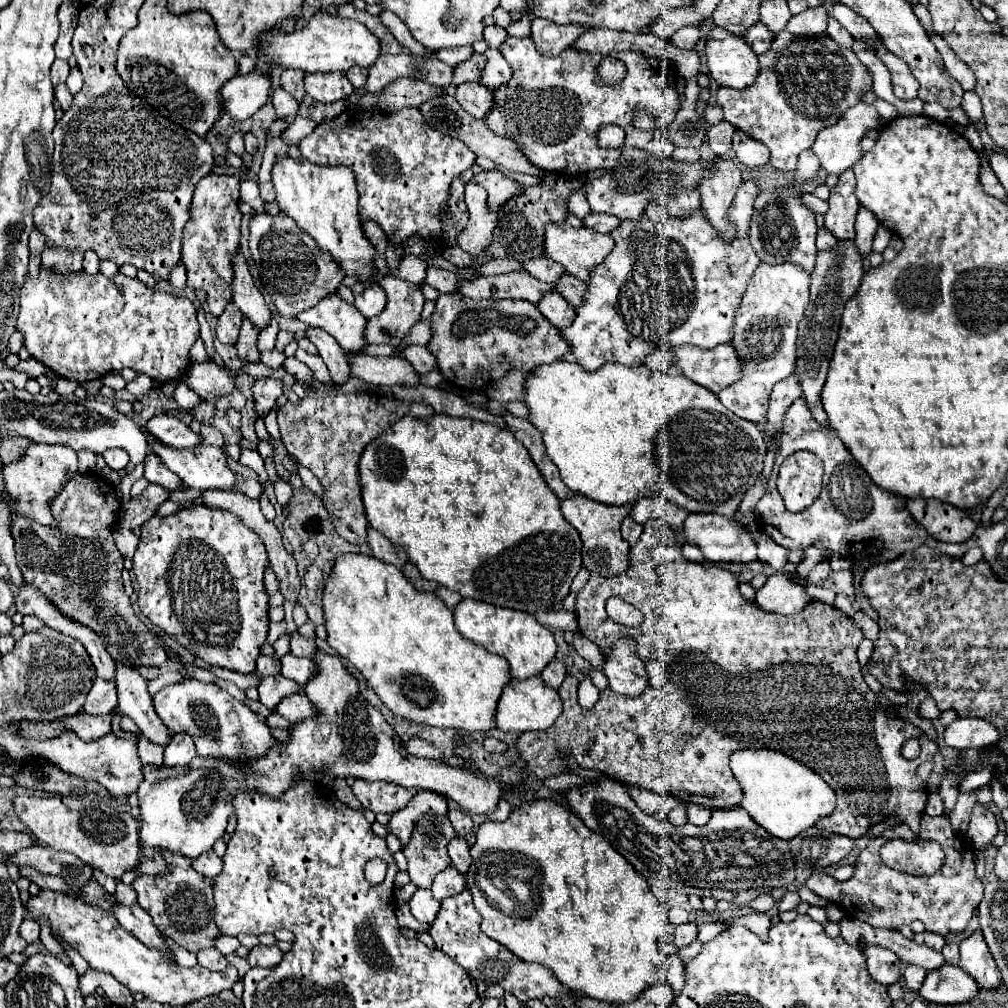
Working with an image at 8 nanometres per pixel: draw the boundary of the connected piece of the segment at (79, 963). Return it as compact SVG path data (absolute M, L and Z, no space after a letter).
M61 941L59 945L61 945L61 947L65 949L65 953L69 955L69 959L71 959L71 963L73 963L73 967L77 969L77 973L79 973L79 975L83 975L83 973L87 971L89 963L87 963L83 957L79 957L79 953L75 953L75 949L71 949L71 945L67 945L65 941Z

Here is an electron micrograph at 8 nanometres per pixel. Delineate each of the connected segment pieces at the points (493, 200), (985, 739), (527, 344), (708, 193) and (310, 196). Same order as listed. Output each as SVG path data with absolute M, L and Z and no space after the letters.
M483 171L483 173L475 175L473 181L481 183L489 191L491 207L505 205L511 197L517 197L525 189L521 183L517 183L513 177L509 177L501 171Z
M973 717L957 719L945 729L945 743L959 751L971 749L971 747L985 749L995 745L997 741L999 741L997 727L983 719L973 719Z
M461 293L439 295L435 301L427 349L435 355L439 373L469 391L487 389L513 367L531 373L539 363L553 363L571 353L571 345L549 325L537 305L513 299L469 299Z
M715 159L715 171L711 177L705 177L699 183L701 193L701 209L705 217L711 221L713 229L723 237L723 241L735 239L735 225L727 221L727 209L741 185L741 171L735 167L731 159Z
M277 157L273 165L273 185L277 191L277 203L285 215L289 215L303 231L307 231L323 251L329 251L347 275L357 275L363 283L371 279L371 263L375 249L367 241L357 211L355 177L347 167L315 165L307 159Z

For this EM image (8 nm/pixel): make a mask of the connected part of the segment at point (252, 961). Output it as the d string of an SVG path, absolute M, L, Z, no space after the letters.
M257 945L251 949L247 961L251 967L275 967L283 959L283 951L279 947Z

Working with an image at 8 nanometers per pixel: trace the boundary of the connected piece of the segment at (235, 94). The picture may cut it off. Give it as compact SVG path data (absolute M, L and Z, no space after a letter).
M255 69L255 73L235 75L221 87L223 109L225 113L231 113L233 119L243 121L265 105L269 89L271 89L271 77L267 73Z

